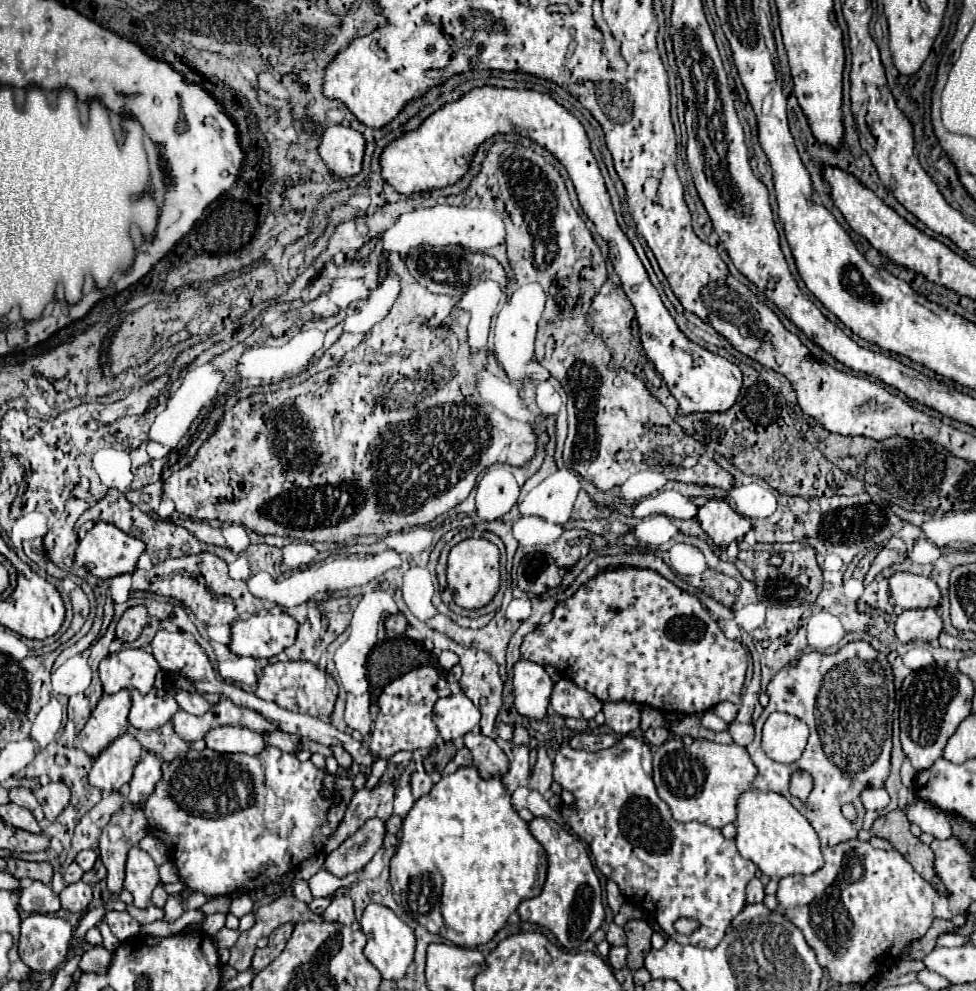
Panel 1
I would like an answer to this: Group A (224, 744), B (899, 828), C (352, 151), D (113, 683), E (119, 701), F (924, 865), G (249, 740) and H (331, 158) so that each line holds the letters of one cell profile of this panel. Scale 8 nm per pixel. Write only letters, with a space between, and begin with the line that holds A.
A G
B F
C H
D
E

